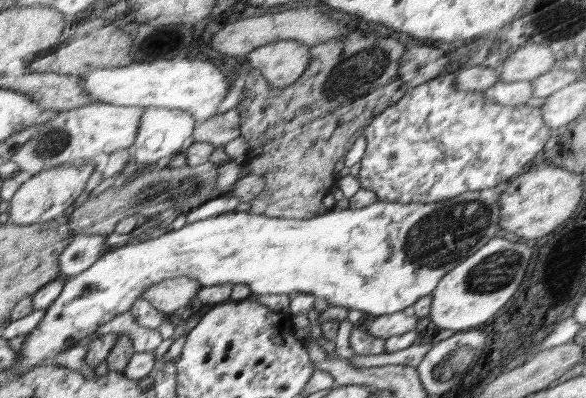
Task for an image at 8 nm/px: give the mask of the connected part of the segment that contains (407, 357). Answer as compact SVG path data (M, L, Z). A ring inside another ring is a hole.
M429 337L418 345L410 345L407 349L395 353L380 353L379 355L354 355L347 359L350 364L359 368L380 367L385 365L409 365L416 368L427 352L433 347Z

